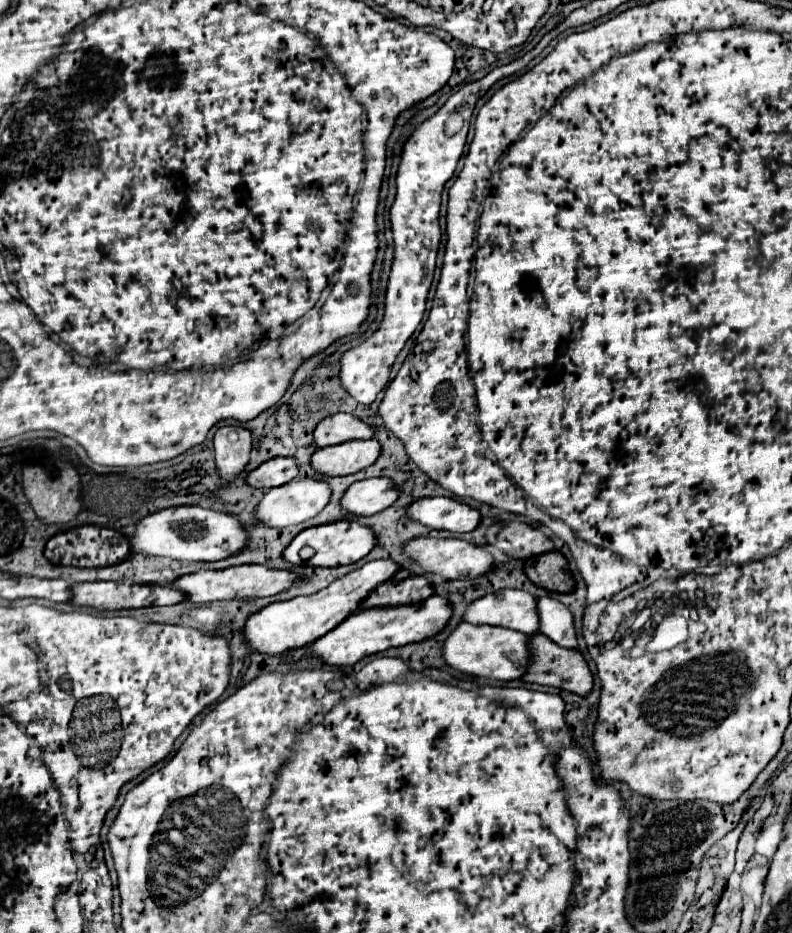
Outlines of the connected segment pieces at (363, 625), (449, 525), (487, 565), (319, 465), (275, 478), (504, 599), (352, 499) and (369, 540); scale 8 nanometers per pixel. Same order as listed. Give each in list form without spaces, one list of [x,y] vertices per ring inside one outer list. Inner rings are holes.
[[[432,595],[422,603],[416,605],[396,605],[396,607],[374,607],[374,609],[360,609],[350,615],[344,623],[334,627],[324,637],[316,639],[310,647],[288,651],[288,661],[296,661],[304,655],[318,655],[328,665],[354,665],[362,657],[386,651],[390,647],[402,647],[408,643],[420,643],[438,635],[452,617],[452,603],[446,597]]]
[[[450,497],[418,499],[408,507],[408,517],[432,529],[444,529],[454,533],[474,531],[482,521],[478,509]]]
[[[420,537],[412,539],[406,547],[404,553],[412,557],[416,563],[420,563],[426,571],[434,575],[442,575],[446,579],[474,579],[480,575],[490,573],[496,567],[496,559],[482,549],[480,545],[474,545],[470,541],[462,539],[430,539],[430,537]]]
[[[354,439],[318,449],[312,455],[312,467],[322,475],[350,475],[376,463],[380,451],[378,439]]]
[[[276,457],[248,473],[248,485],[258,489],[280,487],[298,475],[298,463],[292,457]]]
[[[502,589],[470,603],[464,619],[468,623],[488,623],[526,635],[540,631],[536,597],[522,589]]]
[[[374,477],[356,481],[342,497],[342,507],[352,515],[374,515],[390,507],[398,499],[400,491],[388,477]]]
[[[348,519],[316,525],[316,527],[304,529],[302,533],[296,535],[296,539],[284,551],[284,559],[290,561],[290,563],[302,563],[302,559],[300,559],[300,549],[302,547],[312,547],[314,549],[314,555],[306,561],[308,565],[314,565],[314,567],[338,567],[338,565],[356,563],[362,557],[366,557],[368,551],[372,551],[372,547],[376,547],[376,533],[368,525],[362,525],[358,521],[348,521]]]

